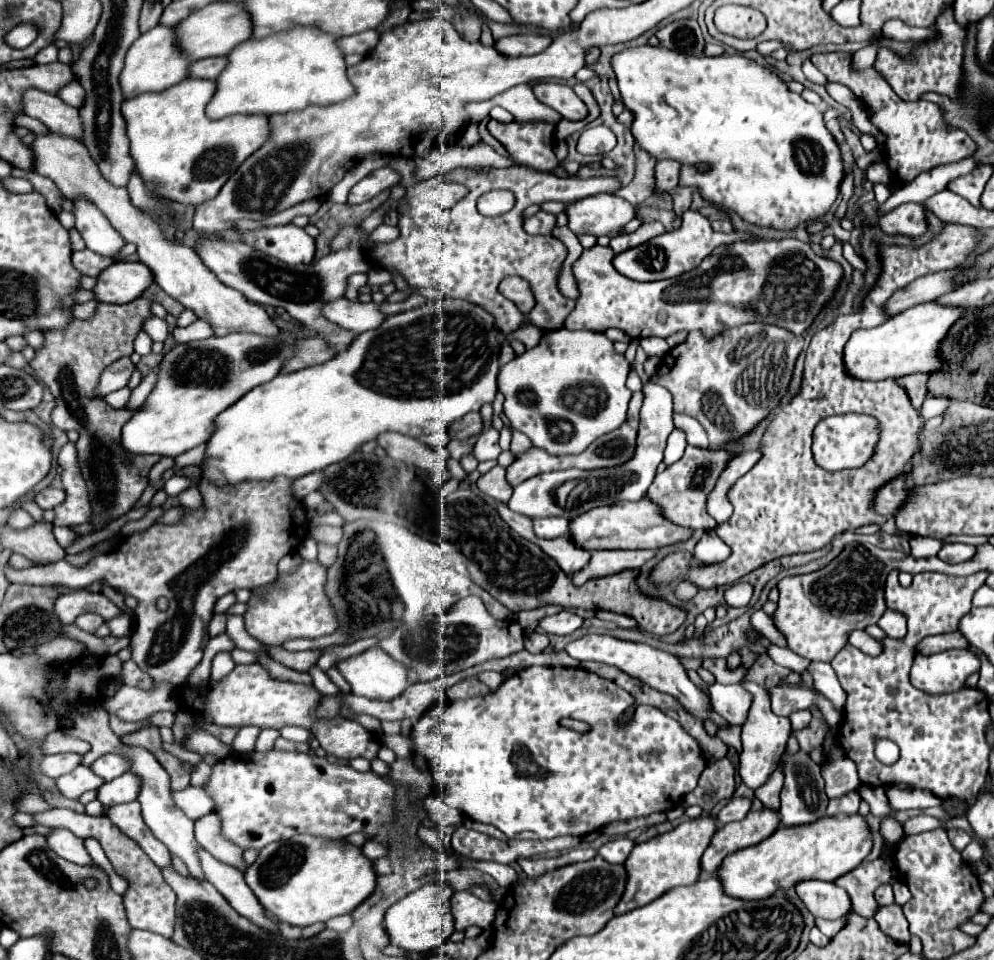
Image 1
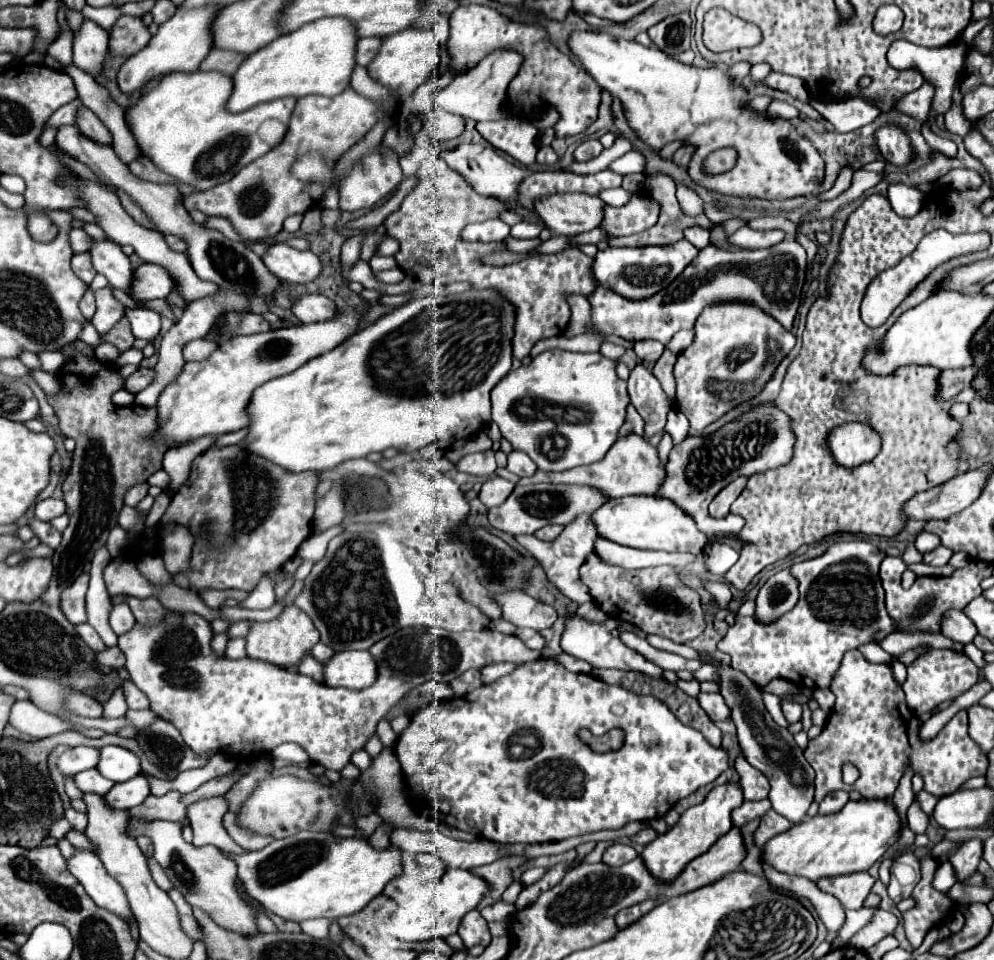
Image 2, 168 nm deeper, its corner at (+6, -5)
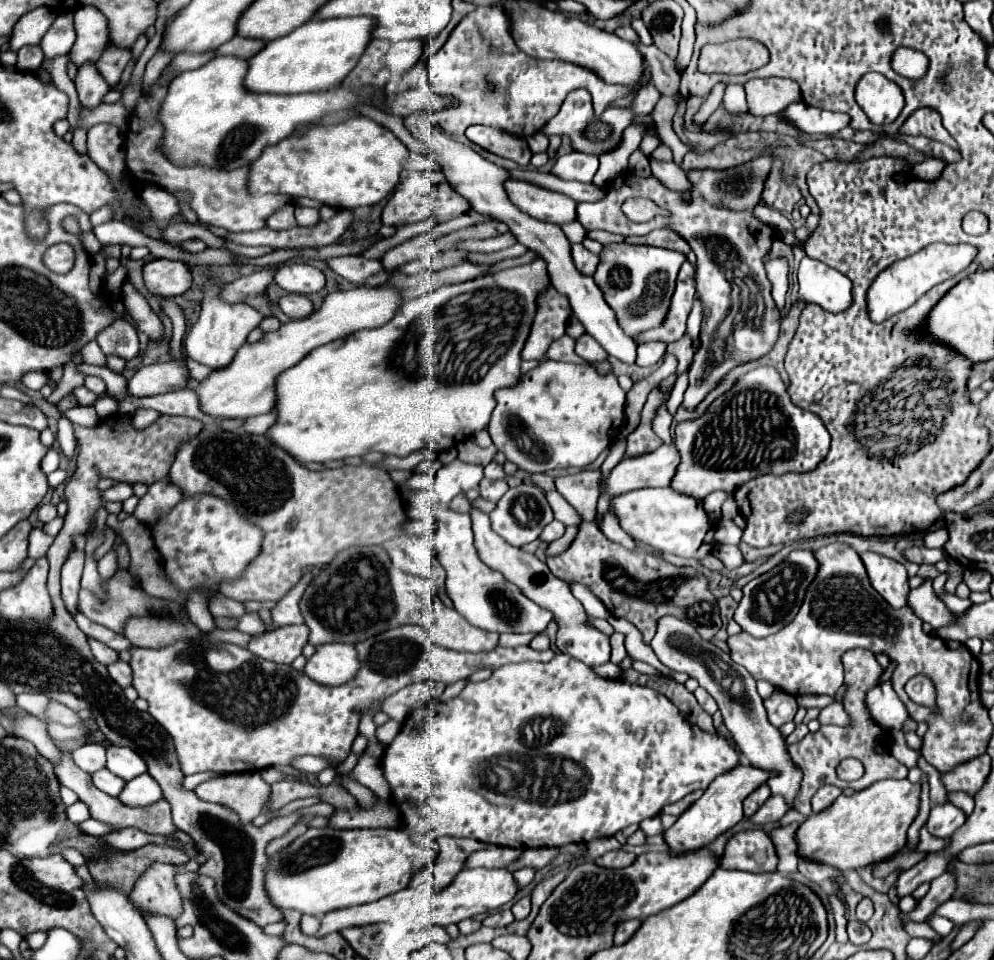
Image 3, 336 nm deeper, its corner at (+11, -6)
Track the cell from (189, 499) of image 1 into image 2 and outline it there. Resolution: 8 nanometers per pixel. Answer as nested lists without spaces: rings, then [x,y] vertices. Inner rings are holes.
[[[201,437],[201,439],[193,441],[193,443],[189,443],[189,445],[167,449],[167,453],[163,457],[163,470],[170,476],[170,489],[173,492],[178,491],[185,483],[185,479],[189,475],[189,467],[193,463],[195,455],[205,451],[213,441],[215,441],[215,437]]]

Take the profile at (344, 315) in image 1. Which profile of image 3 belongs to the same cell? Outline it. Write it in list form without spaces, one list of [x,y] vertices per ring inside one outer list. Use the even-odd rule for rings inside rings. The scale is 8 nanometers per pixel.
[[[286,294],[278,300],[278,308],[292,320],[300,320],[312,314],[314,306],[304,294]]]

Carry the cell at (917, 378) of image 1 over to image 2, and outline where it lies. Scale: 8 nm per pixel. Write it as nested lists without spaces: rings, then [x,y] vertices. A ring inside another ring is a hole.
[[[975,367],[941,371],[941,375],[937,379],[937,399],[951,401],[963,387],[967,387],[971,383],[971,379],[975,377],[975,373],[977,373]]]

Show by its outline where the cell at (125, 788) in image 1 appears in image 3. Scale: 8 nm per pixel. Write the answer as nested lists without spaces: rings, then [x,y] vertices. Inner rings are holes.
[[[140,774],[134,780],[126,782],[126,788],[118,796],[118,800],[126,806],[150,806],[160,798],[164,798],[160,784],[156,784],[156,780],[152,780],[148,774]]]

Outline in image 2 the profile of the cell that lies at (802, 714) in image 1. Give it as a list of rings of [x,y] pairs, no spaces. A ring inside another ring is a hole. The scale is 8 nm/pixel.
[[[783,703],[783,715],[789,723],[797,723],[801,719],[801,705],[799,703]]]

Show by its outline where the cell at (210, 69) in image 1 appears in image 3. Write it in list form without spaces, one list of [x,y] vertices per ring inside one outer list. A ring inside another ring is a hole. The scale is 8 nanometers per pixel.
[[[234,36],[232,40],[228,40],[226,44],[222,44],[216,54],[232,54],[238,58],[252,58],[256,56],[262,48],[266,46],[266,40],[254,40],[254,38],[242,38],[242,36]]]

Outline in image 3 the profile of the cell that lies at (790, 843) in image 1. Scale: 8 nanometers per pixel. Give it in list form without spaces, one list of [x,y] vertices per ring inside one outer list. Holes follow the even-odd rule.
[[[908,778],[904,780],[880,780],[872,784],[866,790],[854,792],[852,796],[840,796],[832,806],[826,810],[812,814],[806,818],[806,822],[798,828],[796,832],[796,842],[798,842],[798,854],[804,858],[812,858],[820,864],[828,864],[832,868],[840,868],[842,872],[846,870],[856,870],[862,866],[870,866],[872,862],[880,862],[898,850],[906,846],[906,832],[914,818],[918,816],[920,810],[920,788],[922,784],[912,784]]]

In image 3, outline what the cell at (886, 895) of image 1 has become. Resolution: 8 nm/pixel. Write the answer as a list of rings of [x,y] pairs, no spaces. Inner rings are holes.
[[[862,898],[862,902],[860,902],[860,904],[858,904],[858,908],[856,908],[856,916],[858,916],[858,920],[866,922],[866,920],[870,920],[870,918],[872,918],[872,914],[874,914],[872,900],[870,900],[870,898]]]

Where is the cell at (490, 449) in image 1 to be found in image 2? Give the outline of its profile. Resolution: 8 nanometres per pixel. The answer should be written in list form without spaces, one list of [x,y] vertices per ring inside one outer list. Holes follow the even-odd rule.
[[[493,449],[465,455],[457,463],[459,471],[469,473],[469,475],[477,475],[477,477],[489,477],[495,471],[495,467],[497,467],[497,463],[495,463],[495,457],[493,457]]]

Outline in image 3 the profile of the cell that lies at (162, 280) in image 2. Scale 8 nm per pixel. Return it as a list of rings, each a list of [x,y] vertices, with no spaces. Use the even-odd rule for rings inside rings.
[[[156,258],[144,266],[144,282],[152,294],[162,298],[174,298],[190,290],[192,272],[188,264],[180,260]]]

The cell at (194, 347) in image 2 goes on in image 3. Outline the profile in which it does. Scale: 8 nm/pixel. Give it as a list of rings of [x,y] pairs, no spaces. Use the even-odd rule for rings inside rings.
[[[186,358],[186,364],[188,364],[188,368],[190,368],[190,372],[192,372],[192,378],[194,380],[204,380],[204,376],[208,376],[212,370],[208,368],[208,366],[204,366],[204,364],[198,364],[198,362],[194,362],[194,360],[190,360],[190,358]]]

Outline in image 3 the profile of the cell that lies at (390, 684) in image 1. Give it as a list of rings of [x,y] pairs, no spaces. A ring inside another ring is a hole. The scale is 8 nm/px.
[[[324,644],[306,662],[304,674],[324,686],[340,686],[358,672],[358,656],[352,644]]]

